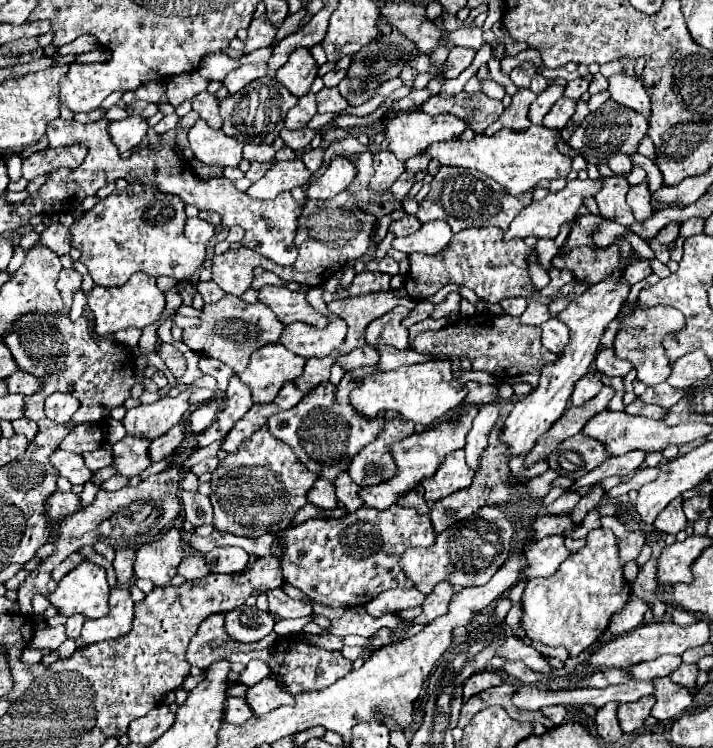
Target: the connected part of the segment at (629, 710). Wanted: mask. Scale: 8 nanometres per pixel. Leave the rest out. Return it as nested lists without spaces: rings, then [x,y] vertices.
[[[645,696],[645,698],[639,698],[637,702],[631,702],[631,704],[619,704],[617,718],[619,718],[621,730],[635,732],[637,728],[641,728],[643,720],[649,716],[653,704],[655,704],[655,696]]]

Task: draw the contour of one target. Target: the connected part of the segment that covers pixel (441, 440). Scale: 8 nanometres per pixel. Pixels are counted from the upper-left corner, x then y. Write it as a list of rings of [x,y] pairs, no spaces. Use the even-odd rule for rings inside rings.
[[[465,406],[465,408],[461,408],[461,416],[455,422],[443,422],[443,424],[431,428],[431,430],[425,430],[421,434],[411,434],[409,438],[393,444],[389,450],[391,450],[391,456],[393,456],[393,460],[397,464],[397,472],[387,482],[381,482],[381,484],[369,486],[369,488],[361,488],[359,496],[361,496],[363,504],[369,506],[369,508],[387,510],[391,504],[397,504],[399,496],[403,496],[405,492],[415,488],[423,478],[433,476],[433,472],[437,470],[437,466],[441,464],[441,460],[447,454],[451,454],[451,452],[465,446],[465,436],[467,436],[467,432],[471,428],[473,416],[477,416],[477,410],[479,410],[477,406]]]

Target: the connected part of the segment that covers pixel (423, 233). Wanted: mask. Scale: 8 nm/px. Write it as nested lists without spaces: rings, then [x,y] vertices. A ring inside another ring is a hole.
[[[433,220],[429,224],[423,224],[415,234],[405,236],[405,238],[395,238],[393,240],[393,248],[403,252],[403,254],[437,254],[441,252],[449,240],[451,240],[453,232],[449,228],[449,224],[445,224],[443,220]]]

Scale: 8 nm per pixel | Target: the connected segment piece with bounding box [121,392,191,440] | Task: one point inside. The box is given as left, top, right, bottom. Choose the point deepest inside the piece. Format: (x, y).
(150, 421)

